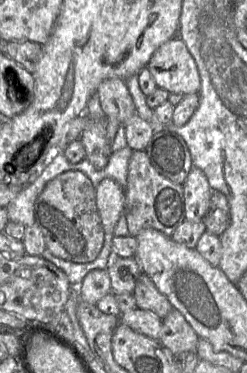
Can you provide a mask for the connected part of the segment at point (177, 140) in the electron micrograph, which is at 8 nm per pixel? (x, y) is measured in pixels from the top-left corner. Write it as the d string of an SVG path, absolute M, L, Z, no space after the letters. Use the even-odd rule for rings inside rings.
M170 130L155 132L145 152L153 167L161 175L183 185L193 163L188 147L179 134Z

